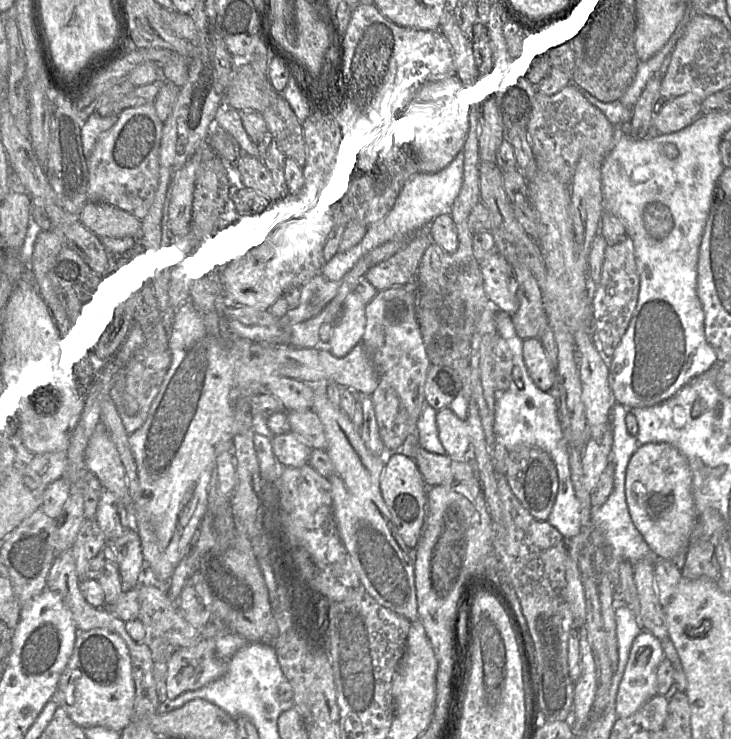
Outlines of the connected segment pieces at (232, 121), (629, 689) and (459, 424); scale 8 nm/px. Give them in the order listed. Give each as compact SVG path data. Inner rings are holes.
M221 104L213 121L214 125L223 128L236 139L243 154L262 159L258 146L253 143L244 128L240 111L227 104Z
M647 630L641 631L632 644L626 669L618 688L615 702L617 719L631 716L657 695L657 669L663 659L662 641Z
M445 407L438 410L436 423L439 440L446 454L453 460L464 459L471 447L470 428L466 419L460 419L449 407Z

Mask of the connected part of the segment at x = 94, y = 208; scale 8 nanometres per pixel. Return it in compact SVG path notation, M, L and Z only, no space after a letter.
M88 202L80 214L80 220L98 237L113 239L141 237L142 221L106 203Z

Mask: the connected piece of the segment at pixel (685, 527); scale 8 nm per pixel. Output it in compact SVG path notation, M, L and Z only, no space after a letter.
M664 442L638 446L626 470L625 495L631 519L651 552L658 558L669 561L685 556L698 516L692 494L692 471L685 456Z

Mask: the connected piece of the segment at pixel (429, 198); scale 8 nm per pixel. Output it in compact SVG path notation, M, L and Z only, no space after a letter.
M464 143L452 161L437 172L418 172L412 175L402 186L394 205L387 215L378 222L369 224L362 240L354 247L331 257L322 267L322 273L329 279L340 281L369 252L380 245L403 239L407 234L429 226L438 215L450 213L453 201L457 197L462 182L464 168Z

